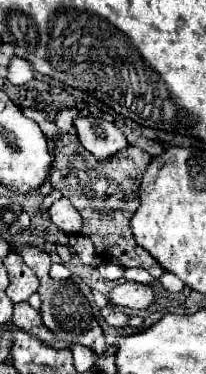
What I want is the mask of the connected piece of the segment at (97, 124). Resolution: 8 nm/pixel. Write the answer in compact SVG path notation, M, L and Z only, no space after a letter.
M78 117L74 121L74 127L78 131L82 147L90 151L96 159L108 159L128 147L124 133L104 119Z

